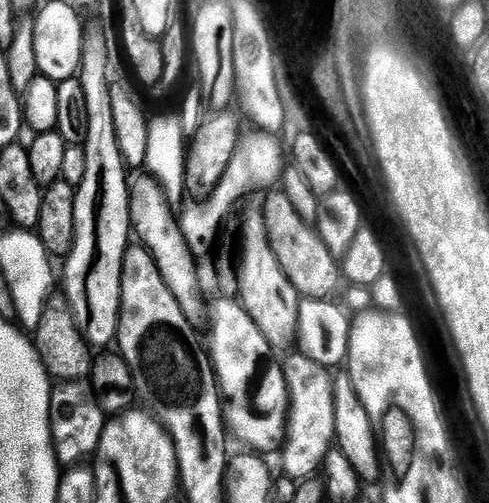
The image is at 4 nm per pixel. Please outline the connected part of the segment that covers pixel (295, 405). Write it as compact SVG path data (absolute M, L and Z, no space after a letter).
M293 351L285 361L282 361L282 368L285 383L288 385L288 403L290 406L287 412L286 432L282 440L283 472L293 479L308 479L321 472L324 457L334 445L336 424L334 423L334 391L332 390L333 374L325 366L314 363L314 359L310 359L305 353L299 351Z

